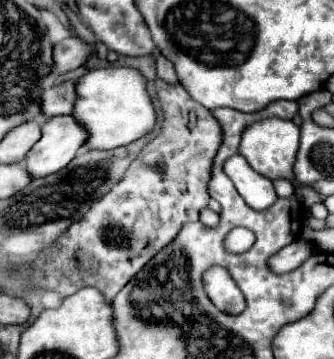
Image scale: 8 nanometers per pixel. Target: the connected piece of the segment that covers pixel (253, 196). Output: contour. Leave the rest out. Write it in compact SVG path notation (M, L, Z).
M233 155L223 165L225 175L233 181L239 195L245 199L245 203L253 209L267 209L275 199L273 183L259 175L241 155Z

